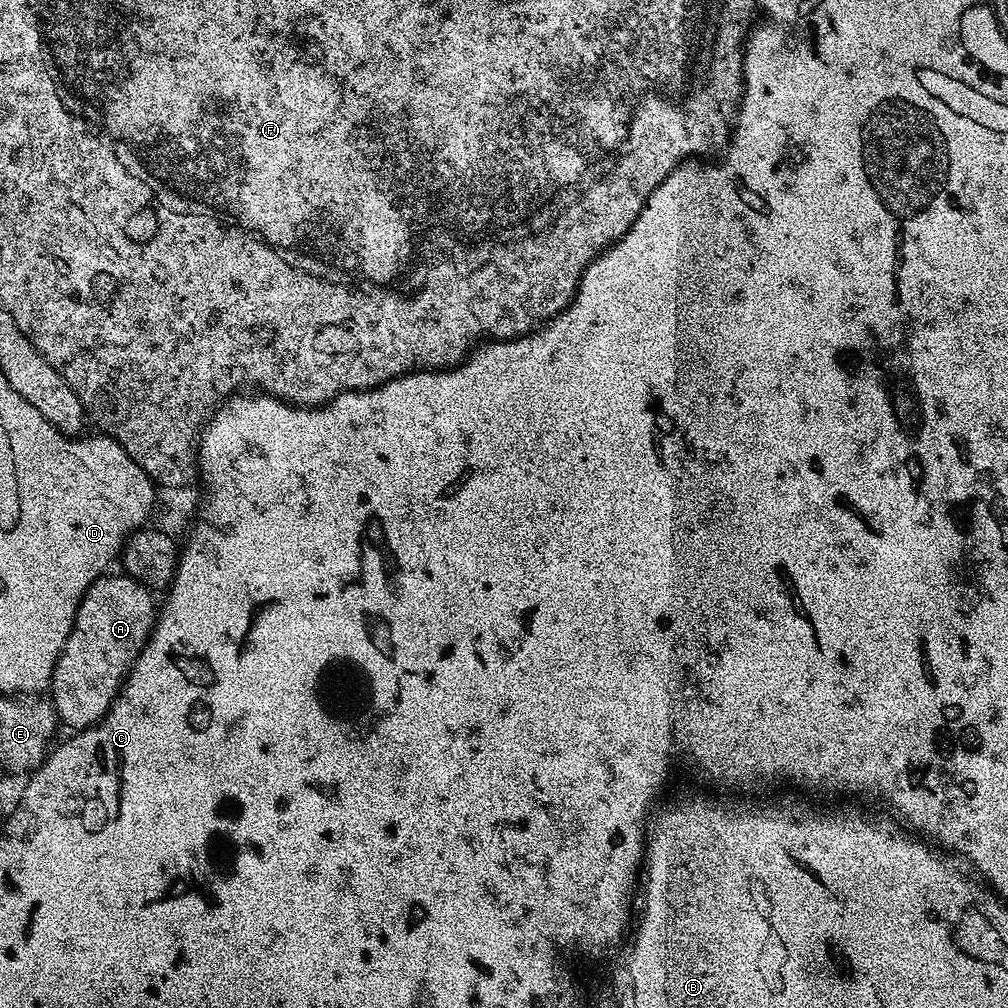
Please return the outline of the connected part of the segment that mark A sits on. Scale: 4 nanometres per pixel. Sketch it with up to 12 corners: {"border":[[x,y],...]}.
{"border":[[105,574],[54,670],[61,725],[97,724],[152,634],[145,584]]}

